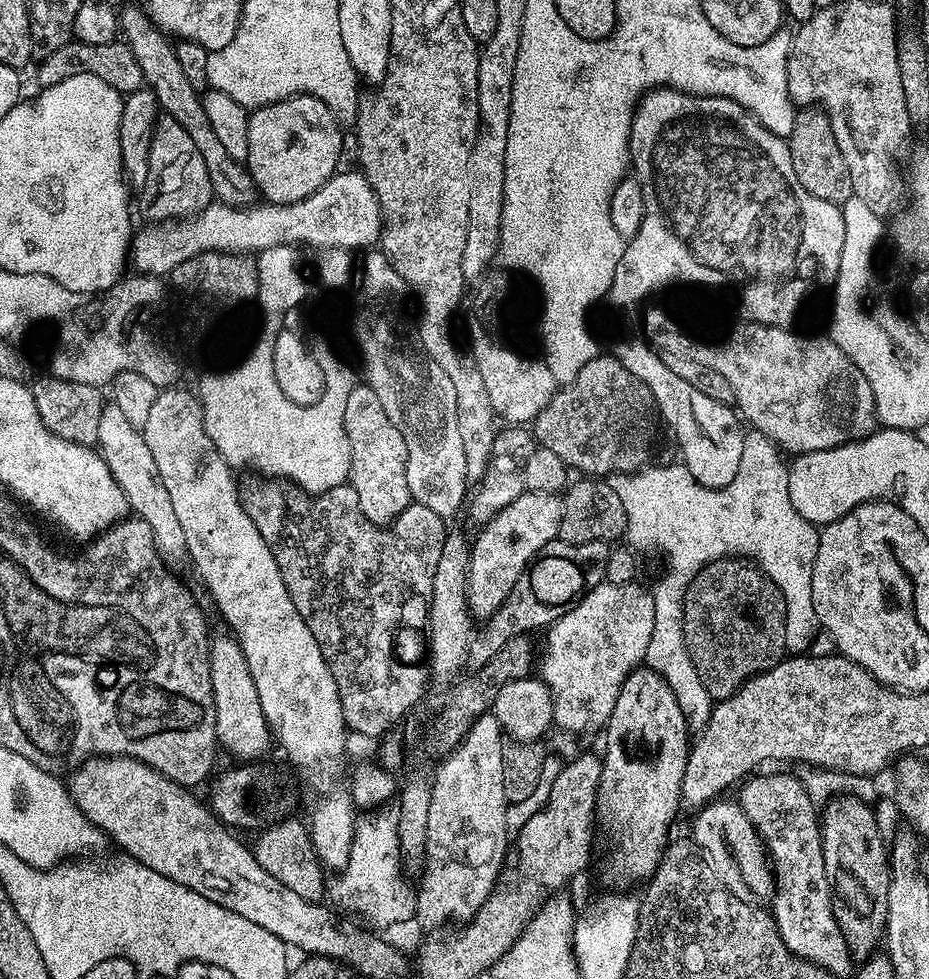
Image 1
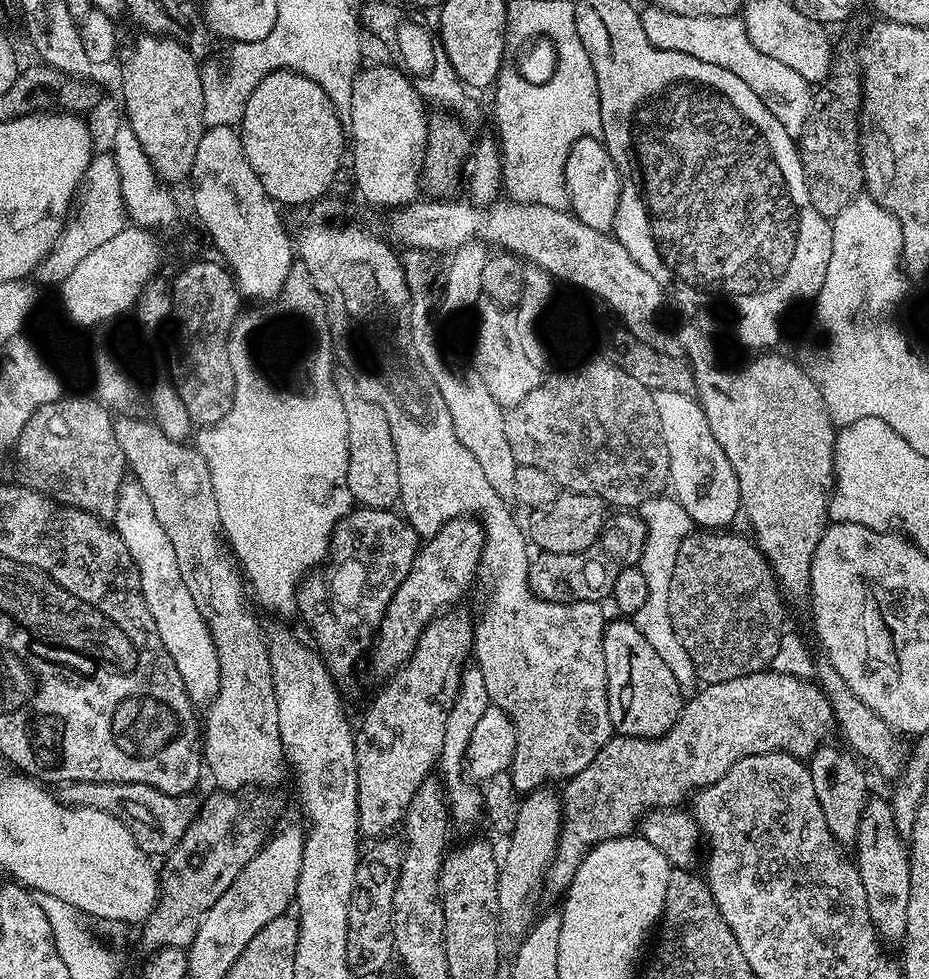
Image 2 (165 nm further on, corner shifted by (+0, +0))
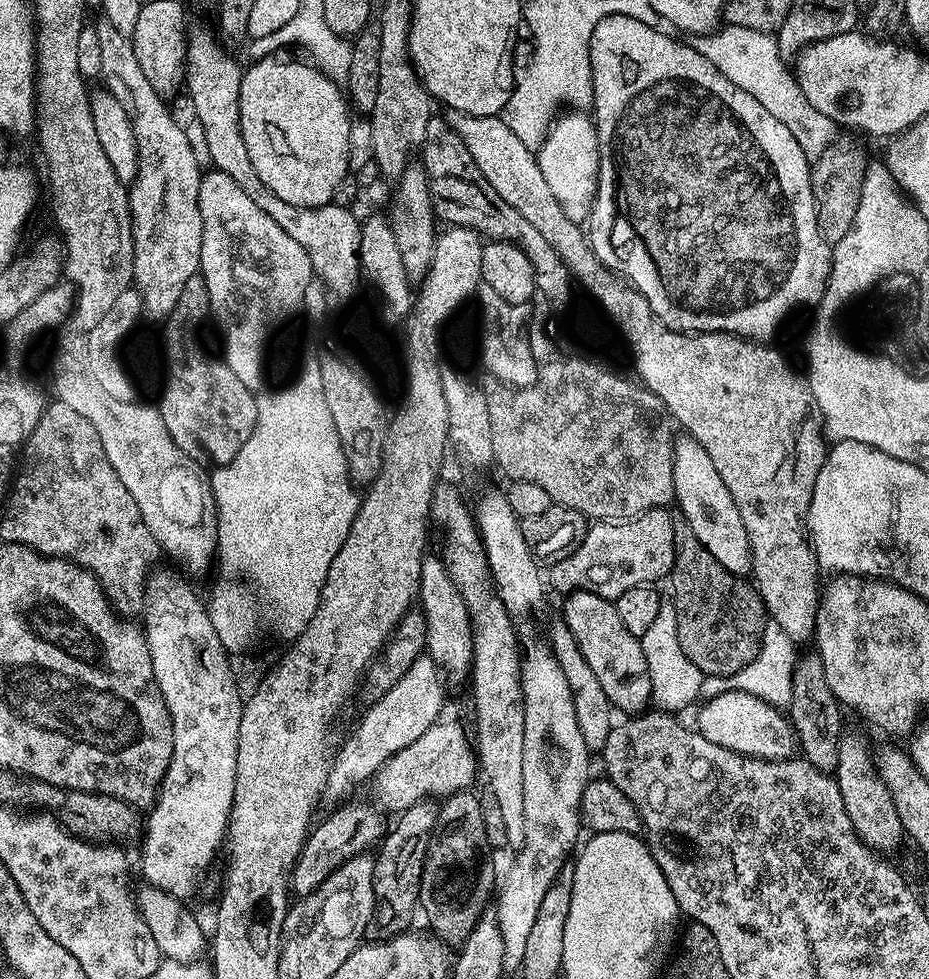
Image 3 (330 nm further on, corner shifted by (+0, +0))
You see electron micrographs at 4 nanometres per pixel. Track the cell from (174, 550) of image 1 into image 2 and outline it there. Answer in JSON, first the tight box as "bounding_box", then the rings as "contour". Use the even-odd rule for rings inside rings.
{"bounding_box":[114,482,220,706],"contour":[[[126,482],[120,488],[114,527],[122,542],[126,542],[130,558],[134,558],[146,606],[154,618],[162,646],[170,654],[182,678],[188,697],[196,706],[211,704],[220,685],[216,647],[208,623],[202,618],[202,614],[198,614],[198,606],[194,606],[194,598],[190,598],[190,590],[186,590],[186,582],[182,582],[174,546],[170,543],[170,538],[166,538],[166,530],[162,530],[158,518],[154,518],[154,506],[150,506],[150,498],[146,498],[146,490],[142,490],[140,484]]]}

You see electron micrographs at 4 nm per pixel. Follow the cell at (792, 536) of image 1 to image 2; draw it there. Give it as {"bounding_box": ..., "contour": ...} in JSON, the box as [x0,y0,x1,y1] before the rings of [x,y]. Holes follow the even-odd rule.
{"bounding_box":[634,494,698,694],"contour":[[[661,494],[654,500],[648,500],[640,505],[638,515],[646,526],[646,546],[642,550],[642,558],[639,568],[642,574],[646,574],[646,603],[642,610],[638,610],[634,617],[634,623],[638,630],[642,630],[642,638],[654,646],[655,652],[662,657],[678,678],[680,691],[685,694],[692,694],[697,691],[698,681],[694,662],[690,662],[690,654],[686,654],[686,646],[678,642],[678,634],[674,634],[674,626],[670,622],[670,610],[668,609],[668,591],[670,590],[670,574],[674,574],[674,558],[678,554],[678,546],[687,536],[692,535],[694,525],[690,514],[671,495]]]}

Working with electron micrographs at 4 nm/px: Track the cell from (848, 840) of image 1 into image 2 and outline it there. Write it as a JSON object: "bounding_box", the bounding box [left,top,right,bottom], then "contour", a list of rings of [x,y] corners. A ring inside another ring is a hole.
{"bounding_box":[807,742,870,846],"contour":[[[832,742],[821,744],[807,761],[814,782],[814,798],[818,798],[818,806],[822,806],[822,818],[826,818],[830,834],[841,846],[855,845],[858,826],[870,799],[868,776],[860,769],[859,763],[861,761],[847,747],[835,748]]]}

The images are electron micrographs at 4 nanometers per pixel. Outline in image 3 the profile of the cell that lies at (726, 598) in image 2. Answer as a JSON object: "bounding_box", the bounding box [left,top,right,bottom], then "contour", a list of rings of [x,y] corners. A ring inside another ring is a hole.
{"bounding_box":[670,515,766,676],"contour":[[[673,515],[672,525],[676,553],[670,573],[670,598],[676,604],[678,642],[682,642],[686,658],[705,676],[738,674],[764,648],[762,634],[766,613],[762,598],[755,583],[730,574],[730,570],[698,542],[698,534],[694,534],[684,516]]]}

